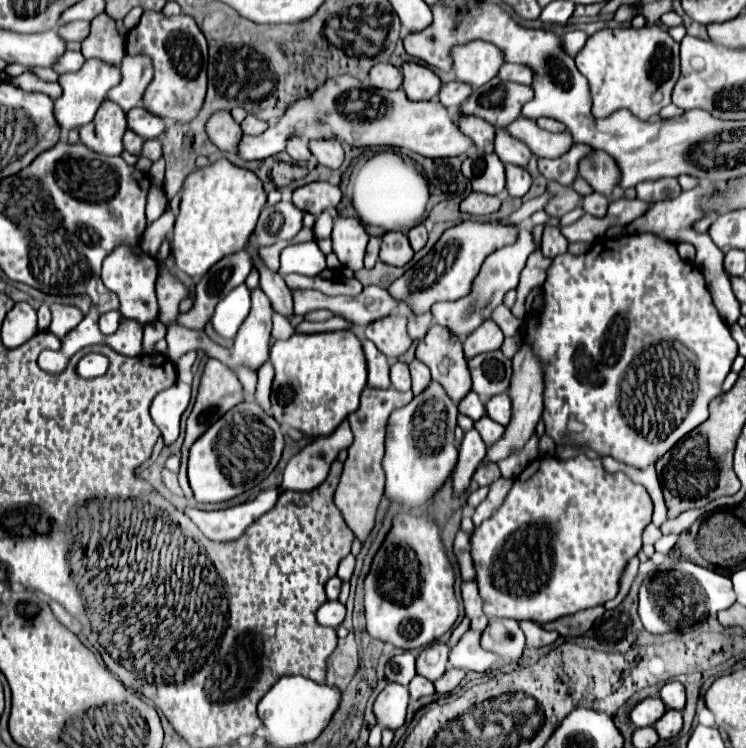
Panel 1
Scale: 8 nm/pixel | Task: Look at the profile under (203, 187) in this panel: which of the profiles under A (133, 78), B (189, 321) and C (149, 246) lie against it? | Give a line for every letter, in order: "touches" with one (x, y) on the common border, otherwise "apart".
A: apart
B: touches (218, 261)
C: touches (173, 224)

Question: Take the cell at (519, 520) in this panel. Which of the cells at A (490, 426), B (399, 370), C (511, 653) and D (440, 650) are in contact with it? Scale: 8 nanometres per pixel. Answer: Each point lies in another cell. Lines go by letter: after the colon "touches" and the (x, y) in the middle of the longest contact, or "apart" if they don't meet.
A: apart
B: apart
C: touches (505, 617)
D: apart

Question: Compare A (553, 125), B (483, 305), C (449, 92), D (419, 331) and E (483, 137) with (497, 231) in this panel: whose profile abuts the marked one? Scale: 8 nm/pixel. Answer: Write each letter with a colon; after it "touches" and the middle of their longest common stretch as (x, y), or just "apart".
A: apart
B: touches (478, 273)
C: apart
D: touches (420, 313)
E: apart

